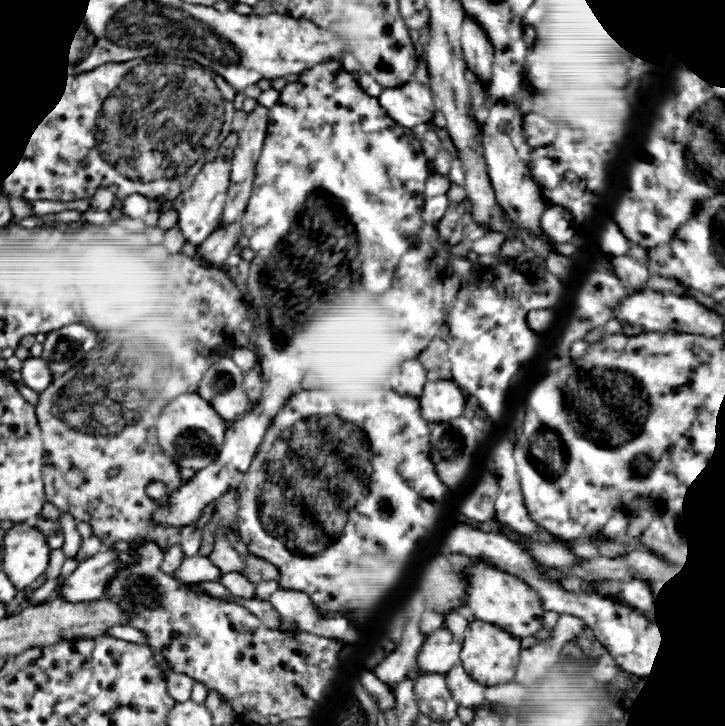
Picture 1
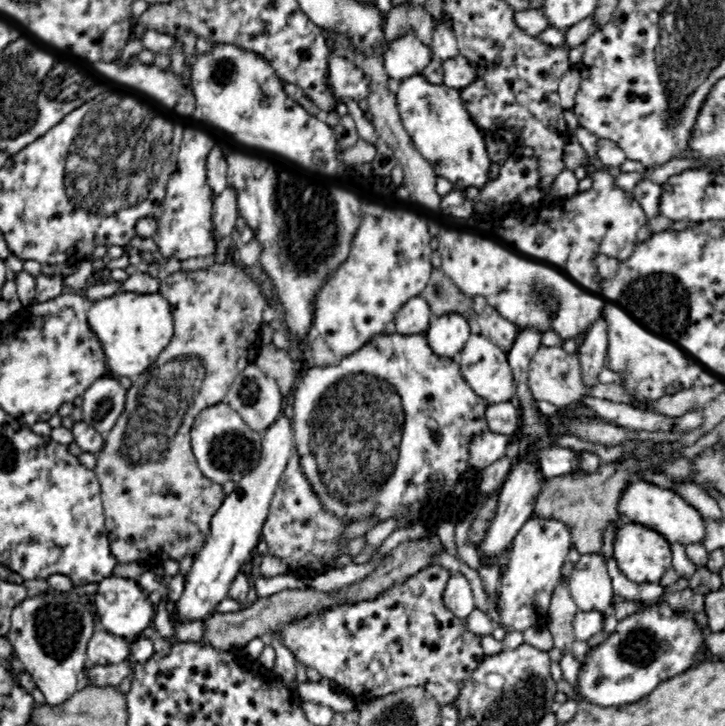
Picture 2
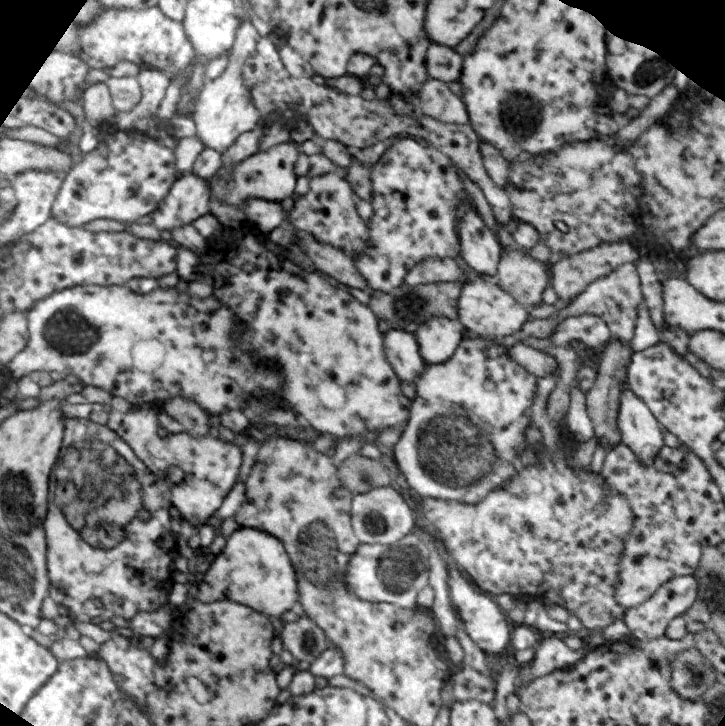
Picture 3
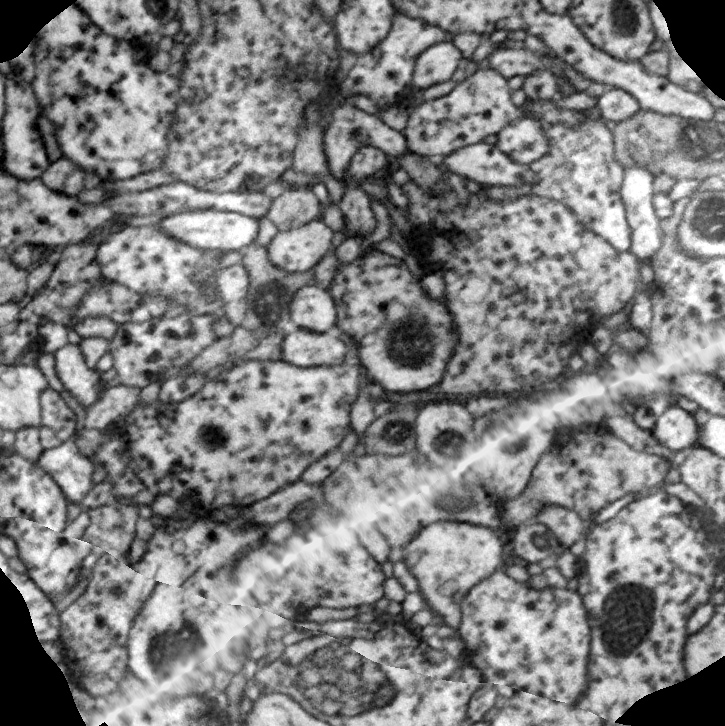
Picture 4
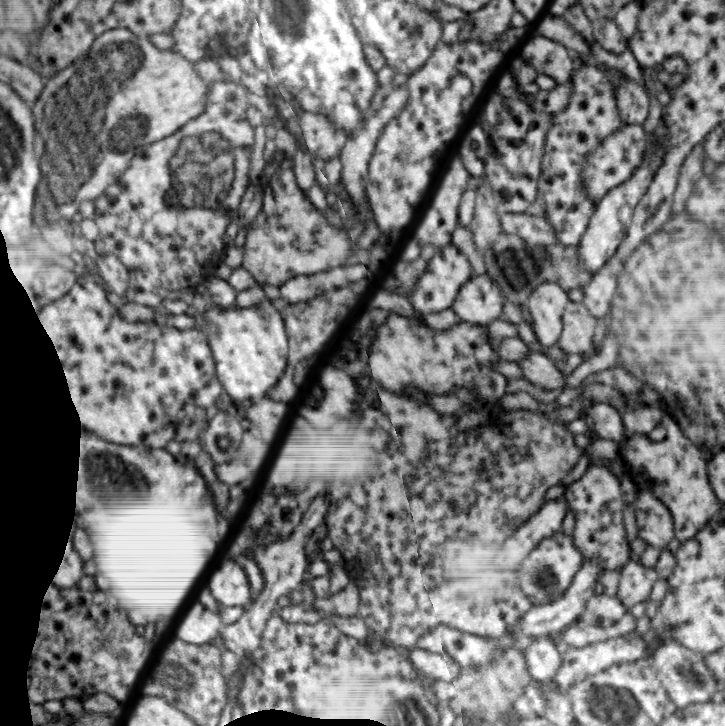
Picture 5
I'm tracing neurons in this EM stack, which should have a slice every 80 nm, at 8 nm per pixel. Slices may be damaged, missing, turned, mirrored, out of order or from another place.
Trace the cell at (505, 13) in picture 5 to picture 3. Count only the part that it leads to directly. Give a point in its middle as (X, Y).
(186, 200)

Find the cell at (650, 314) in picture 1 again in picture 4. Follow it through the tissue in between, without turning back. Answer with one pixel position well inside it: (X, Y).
(26, 155)

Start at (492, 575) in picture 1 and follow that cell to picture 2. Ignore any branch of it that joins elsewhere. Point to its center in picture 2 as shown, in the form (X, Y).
(661, 510)

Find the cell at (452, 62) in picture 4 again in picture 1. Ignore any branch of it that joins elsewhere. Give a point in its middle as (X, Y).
(441, 650)

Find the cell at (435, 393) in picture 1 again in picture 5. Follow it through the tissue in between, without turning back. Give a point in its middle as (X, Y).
(480, 302)

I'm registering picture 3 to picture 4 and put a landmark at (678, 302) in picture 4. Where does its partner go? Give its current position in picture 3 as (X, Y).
(601, 673)

